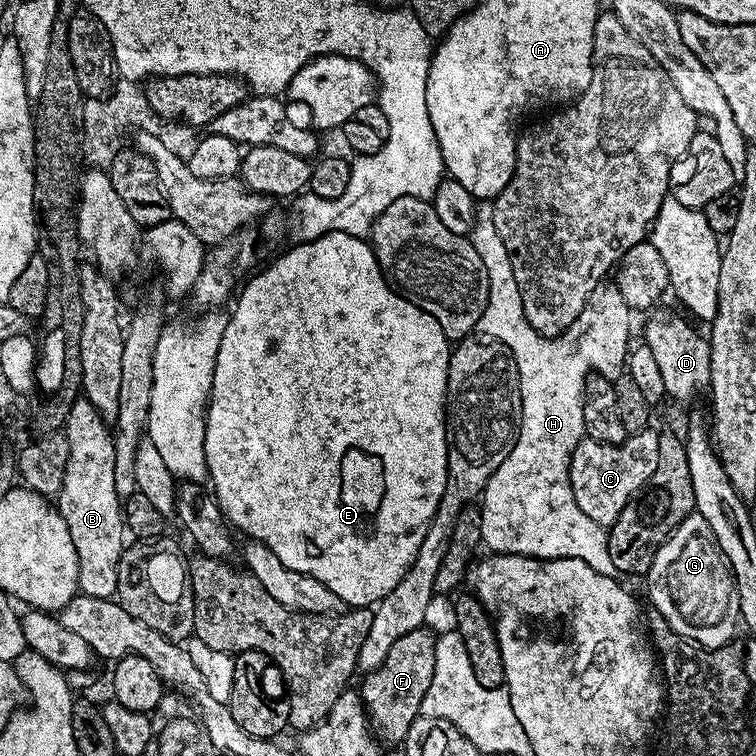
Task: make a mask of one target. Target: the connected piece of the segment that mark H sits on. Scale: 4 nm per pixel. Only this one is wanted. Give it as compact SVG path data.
M477 203L476 221L470 239L474 250L478 250L478 258L482 258L482 266L488 275L486 306L478 318L476 328L484 331L481 333L485 337L498 340L508 347L512 353L512 363L516 365L516 374L520 377L518 431L512 449L484 487L484 504L479 505L482 514L483 547L488 547L487 551L492 554L505 552L515 556L533 556L539 560L578 558L586 562L586 566L598 570L598 574L616 576L616 567L608 549L608 533L601 524L586 518L586 514L578 510L578 502L574 502L574 490L568 481L568 467L573 450L585 439L582 418L584 379L591 372L609 378L625 375L630 347L628 331L632 328L631 322L628 321L630 310L626 302L622 302L622 294L618 294L615 283L604 282L588 295L588 303L584 305L582 314L562 333L561 340L544 336L538 330L534 330L534 326L530 326L524 313L522 298L518 294L518 282L514 282L510 266L510 254L506 254L506 246L502 243L502 238L498 238L498 230L494 227L491 203Z

